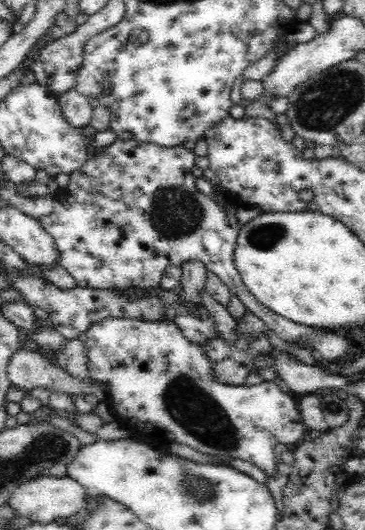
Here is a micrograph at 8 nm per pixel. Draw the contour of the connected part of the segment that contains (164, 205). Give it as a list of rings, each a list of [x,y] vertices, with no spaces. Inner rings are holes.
[[[92,124],[80,128],[86,151],[91,149],[92,154],[87,155],[86,162],[77,171],[68,174],[68,186],[54,196],[53,211],[39,219],[57,245],[59,266],[74,278],[79,288],[156,289],[168,267],[180,268],[182,262],[200,261],[206,265],[208,272],[217,275],[226,284],[229,292],[240,300],[247,312],[254,314],[266,324],[276,341],[285,344],[307,344],[309,350],[318,350],[320,357],[332,366],[342,363],[343,357],[348,355],[346,335],[316,333],[312,327],[295,324],[275,314],[248,293],[233,262],[237,234],[241,228],[237,219],[240,205],[233,199],[226,205],[226,201],[220,202],[212,196],[202,194],[196,188],[197,178],[190,171],[197,157],[193,150],[186,149],[184,145],[162,147],[152,142],[118,139],[98,148],[94,146],[94,136],[98,131]]]

